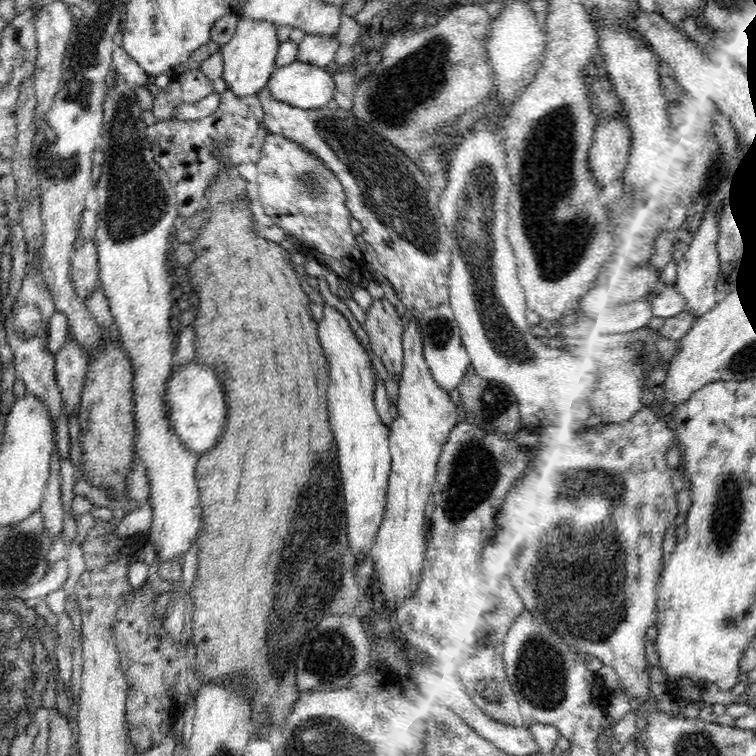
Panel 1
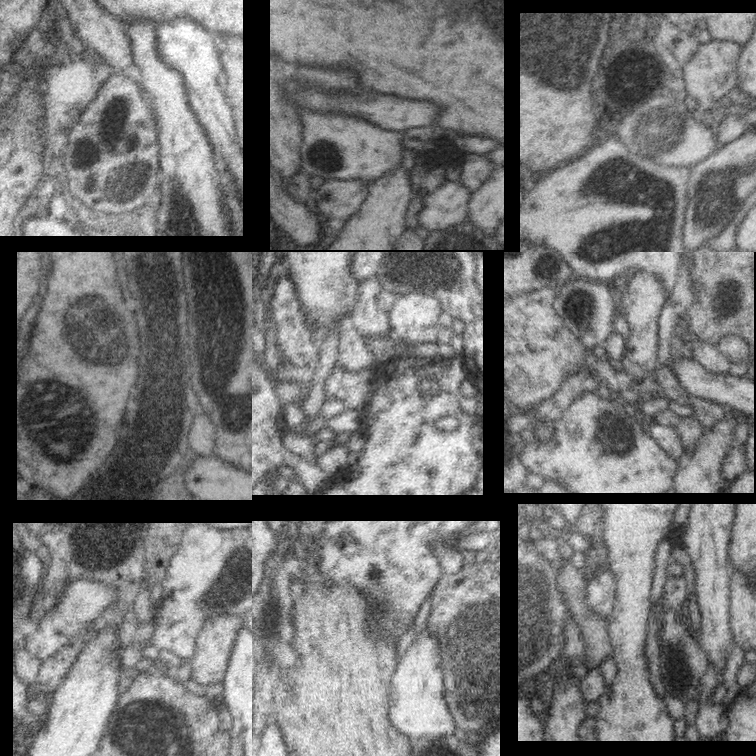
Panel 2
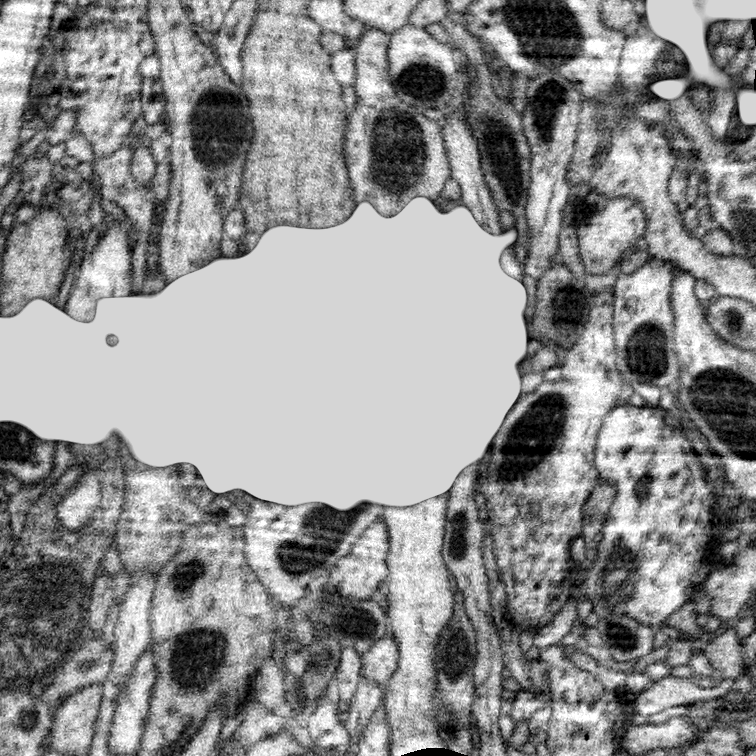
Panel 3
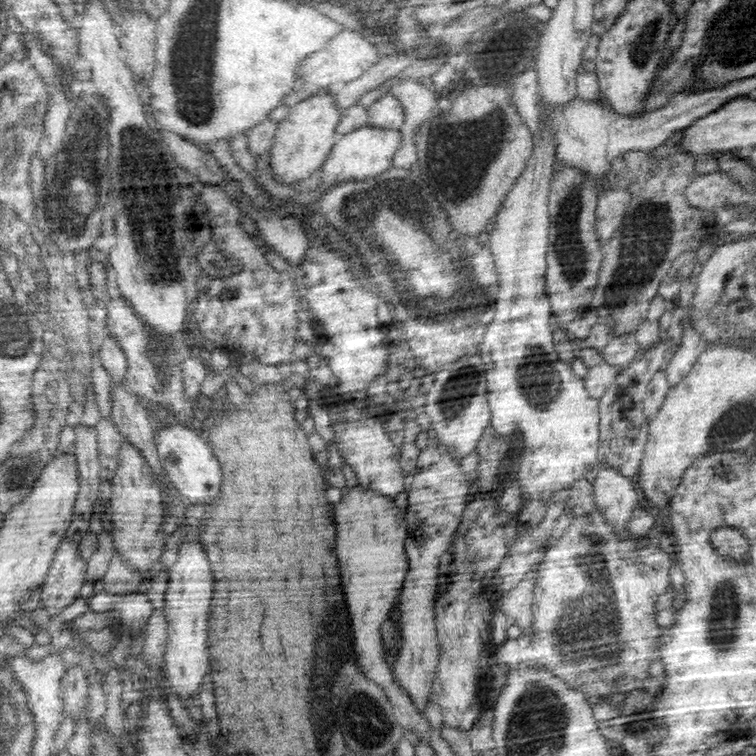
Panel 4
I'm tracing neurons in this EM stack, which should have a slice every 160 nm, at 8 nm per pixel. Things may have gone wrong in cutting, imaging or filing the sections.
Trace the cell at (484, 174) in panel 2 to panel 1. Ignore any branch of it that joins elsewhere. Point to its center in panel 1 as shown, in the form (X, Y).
(313, 51)

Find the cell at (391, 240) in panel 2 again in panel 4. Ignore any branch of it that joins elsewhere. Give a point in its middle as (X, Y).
(304, 140)

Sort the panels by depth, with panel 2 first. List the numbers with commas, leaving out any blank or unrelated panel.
2, 4, 1, 3

